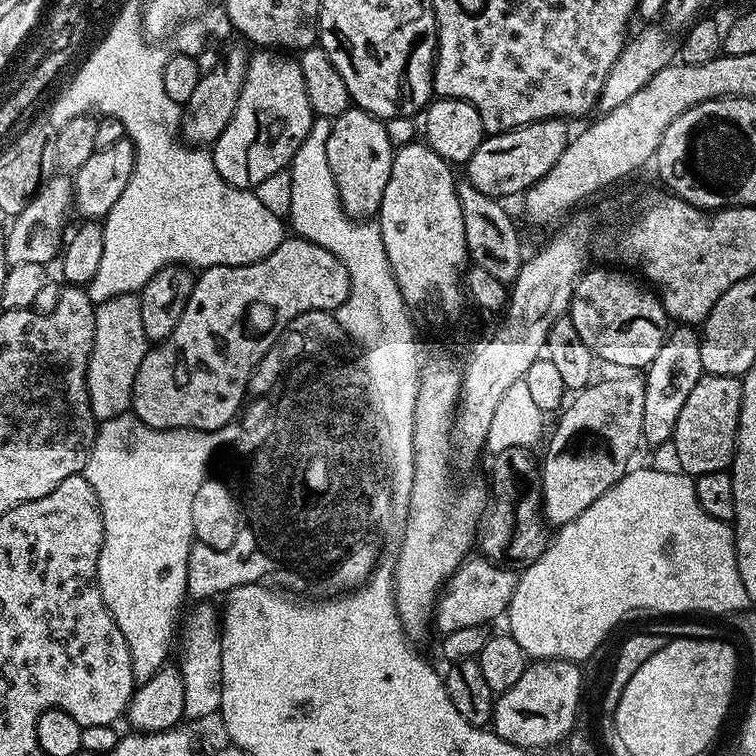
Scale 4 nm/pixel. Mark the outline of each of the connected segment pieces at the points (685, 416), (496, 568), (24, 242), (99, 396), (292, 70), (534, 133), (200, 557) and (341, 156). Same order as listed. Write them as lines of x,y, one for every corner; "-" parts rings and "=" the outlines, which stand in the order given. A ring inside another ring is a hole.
704,374
687,395
674,426
670,448
676,451
679,471
690,477
731,469
736,453
736,431
742,406
743,383
735,376
=
469,558
461,564
458,571
448,579
444,585
434,609
435,627
441,628
441,633
480,625
491,625
491,620
496,620
508,611
508,604
514,598
517,573
503,568
504,564
493,562
487,558
=
54,174
34,194
32,201
22,210
22,214
11,217
12,229
8,232
8,241
2,244
11,266
40,263
51,265
61,255
66,240
64,227
68,224
68,215
74,212
74,184
67,175
=
139,295
118,296
115,300
107,300
105,304
95,305
95,309
94,338
86,370
86,386
92,414
97,421
103,422
123,416
131,409
134,378
138,378
138,366
142,366
142,358
148,352
150,341
146,338
146,330
142,330
=
256,50
249,55
238,106
226,130
211,145
218,174
236,188
255,190
270,175
285,171
312,125
314,113
306,98
300,61
288,56
280,50
=
563,119
539,120
521,128
511,128
508,132
493,132
485,135
484,141
474,150
466,165
466,180
473,184
475,190
495,198
504,196
518,197
536,183
550,170
554,162
562,158
570,139
570,131
=
250,526
239,527
234,542
229,548
218,550
200,541
193,541
187,559
187,597
192,601
206,600
218,594
225,595
230,589
242,584
255,584
267,579
268,574
278,568
275,557
256,546
254,529
=
349,106
341,116
335,117
330,130
330,139
326,142
326,162
330,162
330,174
340,188
340,205
346,214
353,218
372,218
382,206
382,194
386,194
386,182
390,182
390,166
394,155
394,143
388,137
389,125
366,110

